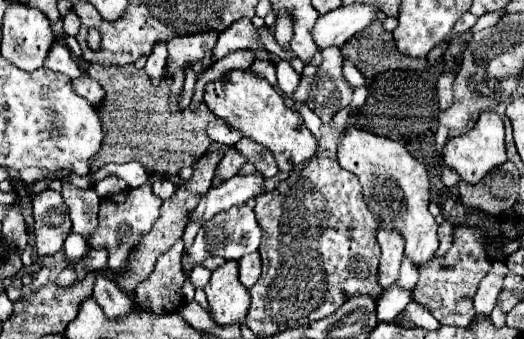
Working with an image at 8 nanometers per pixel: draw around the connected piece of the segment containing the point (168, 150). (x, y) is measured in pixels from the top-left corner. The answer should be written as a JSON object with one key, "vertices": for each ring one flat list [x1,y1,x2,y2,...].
{"vertices":[[90,64,90,78,98,80,104,88,104,100,98,108,100,120,104,124,104,148,96,160,102,162,140,162,150,174,178,174,184,166,194,166,196,160,208,150,210,140,206,136,206,124,214,122,216,116,202,102,196,110,186,108,178,112,170,112,168,92,170,80,164,78,160,88,152,88,148,74,144,70,134,68,134,64,126,66,100,66]]}

